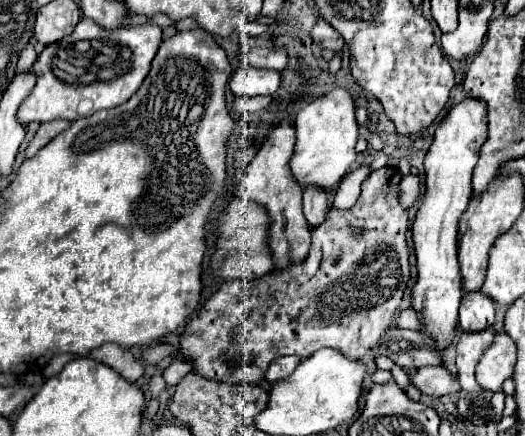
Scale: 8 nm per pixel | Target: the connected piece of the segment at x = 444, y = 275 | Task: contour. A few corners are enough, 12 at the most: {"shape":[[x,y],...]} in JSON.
{"shape":[[463,99],[437,125],[413,223],[411,307],[445,351],[463,297],[457,221],[489,121]]}

